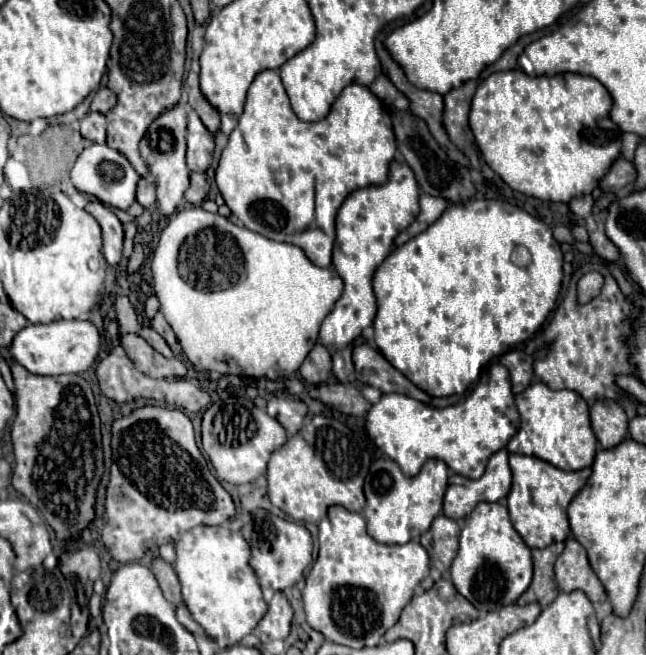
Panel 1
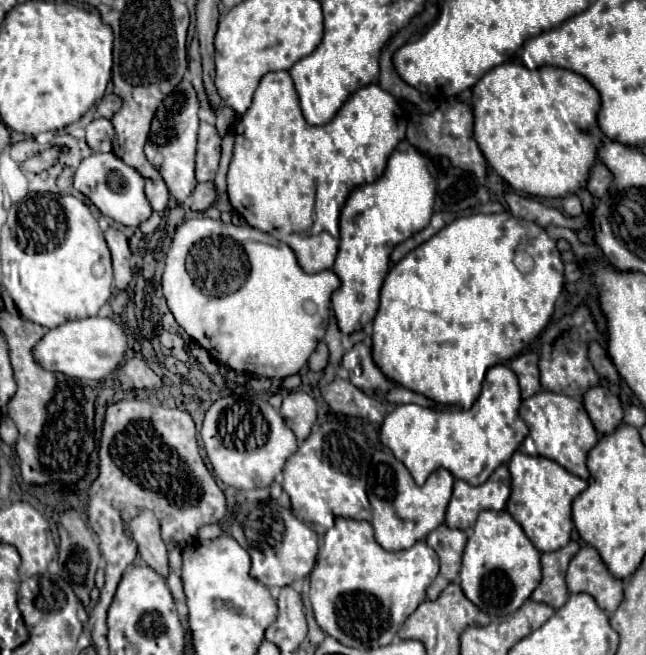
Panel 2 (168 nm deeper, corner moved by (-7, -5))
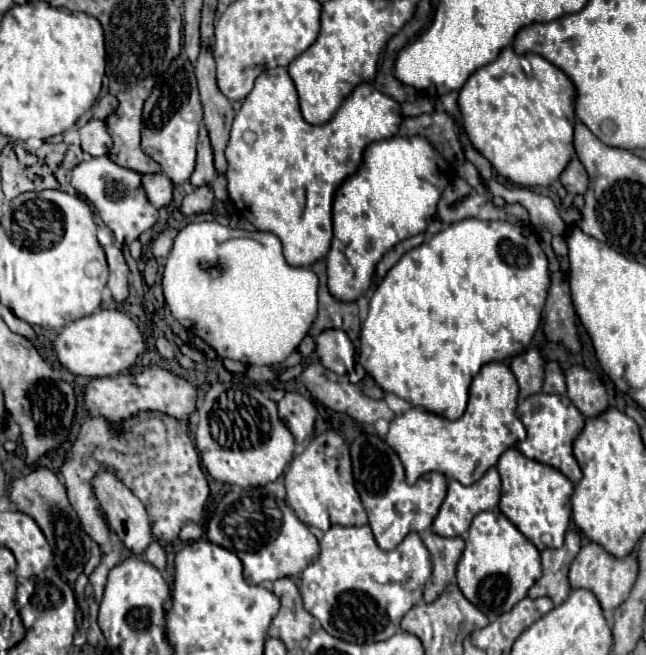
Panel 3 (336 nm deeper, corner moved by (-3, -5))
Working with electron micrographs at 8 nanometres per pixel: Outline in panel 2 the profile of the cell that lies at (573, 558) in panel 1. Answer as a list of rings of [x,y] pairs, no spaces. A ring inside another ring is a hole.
[[[582,547],[566,571],[568,593],[588,593],[600,609],[612,613],[622,601],[622,581],[614,579],[594,547]]]

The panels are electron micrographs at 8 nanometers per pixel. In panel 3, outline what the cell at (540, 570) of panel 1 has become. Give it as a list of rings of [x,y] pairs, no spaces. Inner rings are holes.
[[[576,531],[566,533],[564,545],[560,549],[544,549],[542,551],[544,575],[532,585],[528,595],[532,599],[546,595],[554,601],[554,605],[564,603],[570,595],[568,569],[578,551],[580,551],[580,535]]]

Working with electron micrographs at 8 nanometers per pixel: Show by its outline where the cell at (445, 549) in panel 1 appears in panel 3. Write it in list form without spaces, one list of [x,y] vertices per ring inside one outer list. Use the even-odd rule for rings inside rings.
[[[424,531],[420,535],[422,535],[422,541],[428,547],[432,563],[434,563],[434,571],[432,571],[432,579],[430,579],[434,585],[426,585],[426,589],[424,589],[424,601],[432,603],[446,589],[446,585],[454,579],[456,565],[464,551],[464,539],[462,537],[446,539],[432,531]]]

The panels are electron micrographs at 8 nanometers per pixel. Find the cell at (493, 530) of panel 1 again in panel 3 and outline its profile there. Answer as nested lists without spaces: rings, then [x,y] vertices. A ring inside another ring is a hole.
[[[498,509],[482,511],[474,517],[466,549],[458,561],[458,587],[472,605],[490,619],[496,619],[524,599],[540,577],[542,565],[538,549]]]

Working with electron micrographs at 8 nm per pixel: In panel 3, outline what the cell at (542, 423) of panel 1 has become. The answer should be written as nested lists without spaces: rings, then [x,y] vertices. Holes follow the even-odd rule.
[[[538,393],[528,399],[524,399],[516,415],[526,427],[526,439],[518,446],[520,452],[529,459],[536,460],[538,463],[550,465],[558,469],[562,475],[566,475],[572,483],[578,483],[582,477],[582,471],[574,459],[572,453],[572,443],[576,435],[584,427],[584,415],[576,409],[576,405],[566,397],[566,395],[550,395],[550,393]]]

